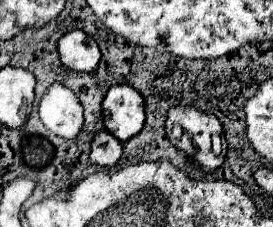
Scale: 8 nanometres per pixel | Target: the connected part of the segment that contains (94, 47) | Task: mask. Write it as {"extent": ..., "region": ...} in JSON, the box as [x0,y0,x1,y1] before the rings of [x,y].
{"extent":[58,29,100,71],"region":[[[74,29],[60,37],[58,41],[58,53],[64,67],[74,71],[94,71],[100,61],[100,49],[98,43],[84,31]]]}

